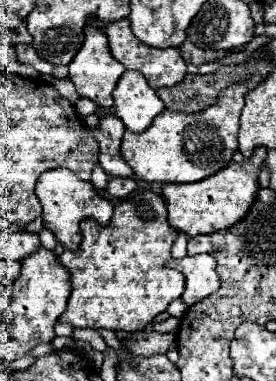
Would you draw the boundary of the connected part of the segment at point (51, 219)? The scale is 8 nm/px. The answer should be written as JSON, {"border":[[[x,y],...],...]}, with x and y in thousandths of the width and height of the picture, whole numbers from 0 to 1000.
{"border":[[[196,441],[196,446],[152,451],[138,467],[138,483],[130,483],[130,514],[159,546],[152,562],[159,562],[167,598],[181,598],[246,656],[275,656],[290,646],[290,583],[304,572],[341,572],[370,593],[391,593],[391,583],[413,562],[413,535],[391,520],[377,520],[333,488],[333,478],[290,472],[275,457],[261,457],[254,446],[232,446],[232,441]]]}

